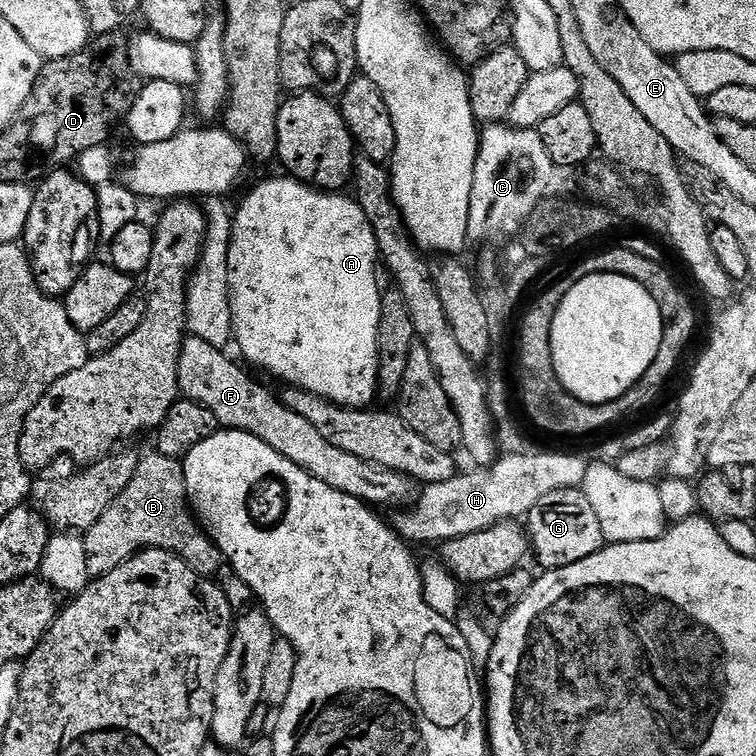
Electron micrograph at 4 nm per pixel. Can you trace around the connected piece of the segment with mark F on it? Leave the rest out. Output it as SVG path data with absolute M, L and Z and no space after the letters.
M189 335L180 348L178 358L181 393L187 399L206 406L206 410L214 414L217 425L262 438L266 446L278 450L282 458L290 458L294 466L302 466L302 470L318 478L318 482L326 482L326 486L334 486L334 490L342 490L369 506L413 499L414 484L407 476L354 458L354 454L346 454L346 450L338 450L338 446L330 446L330 442L326 442L326 438L322 438L322 434L318 434L318 430L314 430L306 418L294 414L277 397L275 400L262 385L255 384L228 354L227 351L210 346L208 342L202 342L202 338Z

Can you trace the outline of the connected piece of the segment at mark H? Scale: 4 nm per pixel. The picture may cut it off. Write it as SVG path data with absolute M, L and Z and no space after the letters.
M533 452L530 455L503 455L489 468L476 468L466 474L460 472L446 482L423 485L419 489L418 499L408 506L413 508L397 514L394 527L405 542L436 546L446 540L492 528L504 520L527 517L529 510L546 494L581 487L586 468L585 460L570 454Z

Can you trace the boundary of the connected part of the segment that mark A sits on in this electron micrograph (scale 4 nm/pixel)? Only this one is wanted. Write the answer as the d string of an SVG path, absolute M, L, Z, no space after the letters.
M295 178L288 180L264 180L244 201L240 209L235 209L232 221L232 241L228 259L228 289L230 290L230 310L232 311L232 335L234 344L256 368L285 380L285 385L302 392L312 392L341 408L367 409L372 399L376 400L377 380L379 378L378 328L380 324L381 289L376 280L379 252L373 227L359 203L336 192L315 189Z

